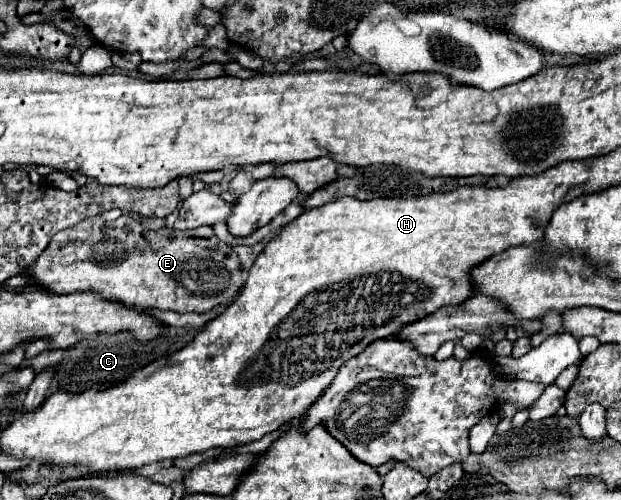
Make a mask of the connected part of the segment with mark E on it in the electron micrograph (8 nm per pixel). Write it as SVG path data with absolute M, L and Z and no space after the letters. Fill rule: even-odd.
M126 214L112 222L96 216L86 218L58 232L34 264L20 274L56 294L94 292L126 306L174 310L180 314L208 312L244 286L238 254L216 238L212 226L196 230L160 228L154 232Z

